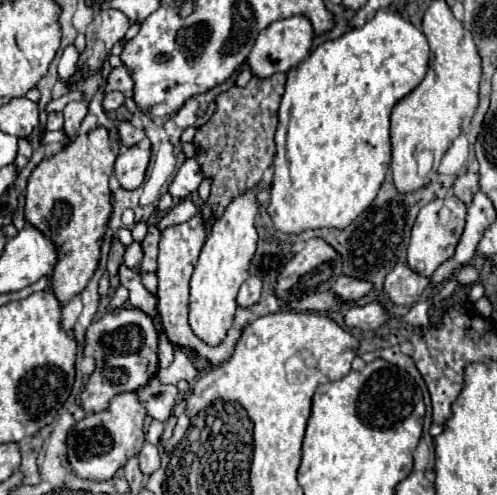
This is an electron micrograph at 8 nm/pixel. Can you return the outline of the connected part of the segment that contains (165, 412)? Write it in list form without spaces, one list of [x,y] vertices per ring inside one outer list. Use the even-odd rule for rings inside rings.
[[[153,375],[153,379],[149,379],[149,383],[145,383],[145,387],[139,387],[135,391],[135,395],[153,419],[167,421],[173,411],[179,391],[175,385],[165,385],[159,381],[157,375]]]

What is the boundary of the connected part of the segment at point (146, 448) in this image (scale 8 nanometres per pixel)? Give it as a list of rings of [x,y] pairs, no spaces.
[[[145,441],[145,445],[141,447],[137,457],[139,457],[139,467],[141,467],[143,475],[151,475],[153,471],[159,469],[159,451],[153,443]]]

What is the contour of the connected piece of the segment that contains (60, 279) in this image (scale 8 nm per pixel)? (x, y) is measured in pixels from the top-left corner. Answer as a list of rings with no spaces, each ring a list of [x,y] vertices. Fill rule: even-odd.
[[[99,127],[87,135],[79,135],[53,157],[41,161],[25,189],[25,219],[37,227],[57,249],[57,263],[51,271],[51,291],[59,305],[77,297],[99,263],[99,249],[105,227],[111,217],[109,177],[119,155],[119,143],[111,141],[107,129]]]

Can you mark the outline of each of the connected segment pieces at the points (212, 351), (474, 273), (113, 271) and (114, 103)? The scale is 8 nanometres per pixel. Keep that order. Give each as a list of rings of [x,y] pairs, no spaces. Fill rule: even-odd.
[[[195,215],[193,219],[185,221],[185,223],[179,223],[179,225],[171,225],[167,227],[163,233],[161,233],[161,241],[159,241],[159,257],[157,257],[157,279],[159,279],[159,287],[157,287],[157,315],[161,317],[161,325],[163,325],[163,331],[165,335],[169,337],[169,341],[173,345],[179,345],[179,347],[189,347],[193,349],[197,355],[209,359],[213,365],[217,363],[223,363],[225,359],[229,359],[233,355],[233,347],[241,335],[241,329],[257,319],[259,315],[267,315],[267,313],[277,313],[283,309],[283,301],[277,299],[275,295],[269,295],[267,299],[259,301],[257,305],[249,307],[249,309],[243,309],[243,307],[237,307],[237,315],[235,315],[235,321],[233,321],[233,327],[229,329],[227,337],[223,339],[223,343],[219,347],[209,347],[205,345],[201,339],[195,337],[195,333],[191,331],[189,323],[187,323],[187,311],[189,311],[189,279],[191,279],[191,273],[193,273],[193,267],[199,259],[199,253],[201,253],[201,247],[205,243],[205,227],[203,227],[203,221],[201,221],[201,215]]]
[[[472,265],[463,266],[459,272],[455,275],[455,278],[460,285],[471,286],[479,277],[479,272]]]
[[[115,237],[113,243],[111,243],[111,249],[109,249],[109,259],[107,259],[107,273],[109,273],[111,289],[117,289],[117,287],[119,287],[117,269],[119,269],[119,265],[123,263],[123,253],[125,253],[125,247],[123,247],[123,243]]]
[[[111,91],[111,93],[105,93],[105,99],[103,99],[103,109],[105,111],[115,111],[117,107],[123,105],[123,95],[119,91]]]

